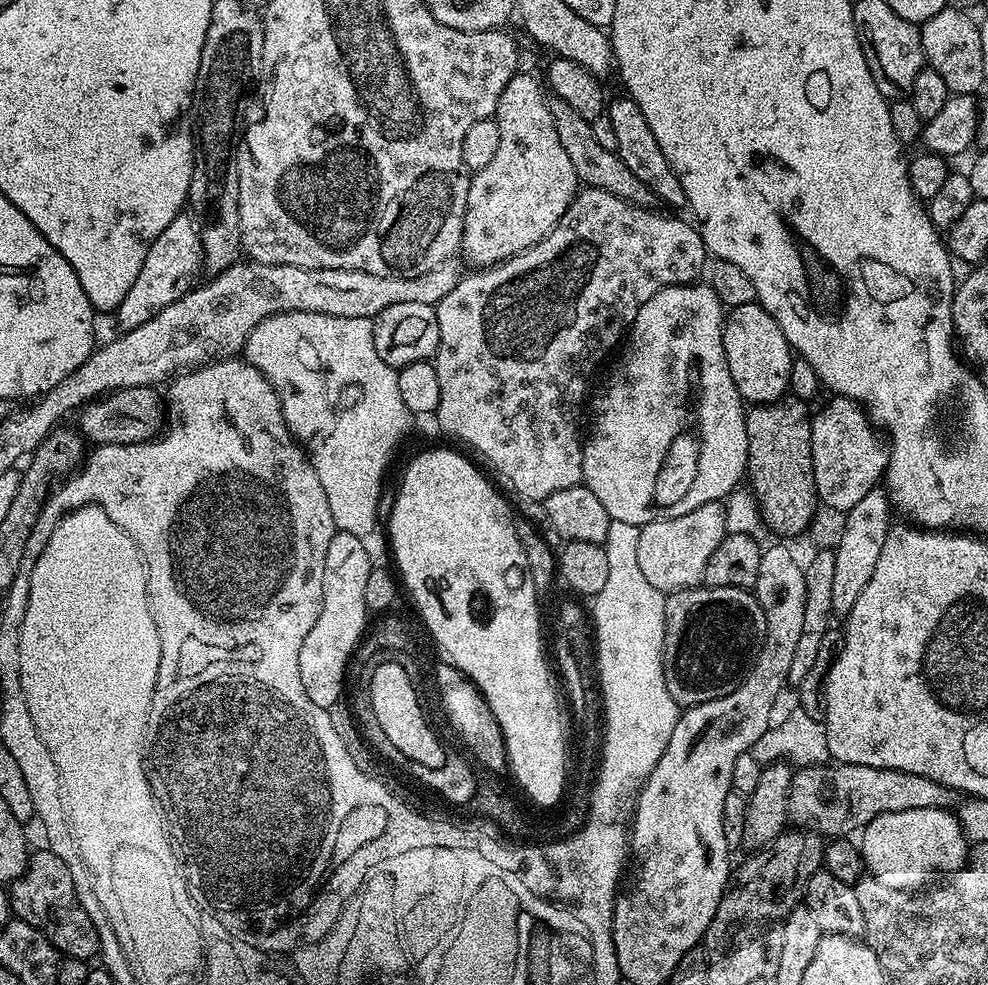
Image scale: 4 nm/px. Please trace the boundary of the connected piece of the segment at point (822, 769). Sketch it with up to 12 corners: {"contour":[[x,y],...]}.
{"contour":[[889,768],[792,777],[790,816],[840,838],[881,812],[948,808],[955,788]]}

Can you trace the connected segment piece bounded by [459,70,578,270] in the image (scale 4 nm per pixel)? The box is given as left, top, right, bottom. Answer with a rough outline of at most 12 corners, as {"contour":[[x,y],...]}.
{"contour":[[520,70],[471,173],[473,269],[542,242],[576,199],[546,88]]}

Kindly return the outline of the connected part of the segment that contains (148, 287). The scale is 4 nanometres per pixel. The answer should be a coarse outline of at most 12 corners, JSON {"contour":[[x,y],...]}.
{"contour":[[201,225],[154,238],[114,319],[129,332],[197,283]]}

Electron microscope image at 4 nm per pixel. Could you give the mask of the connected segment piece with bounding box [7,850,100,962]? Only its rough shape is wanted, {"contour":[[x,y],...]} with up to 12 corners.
{"contour":[[33,851],[11,881],[11,915],[85,962],[98,930],[66,862]]}

